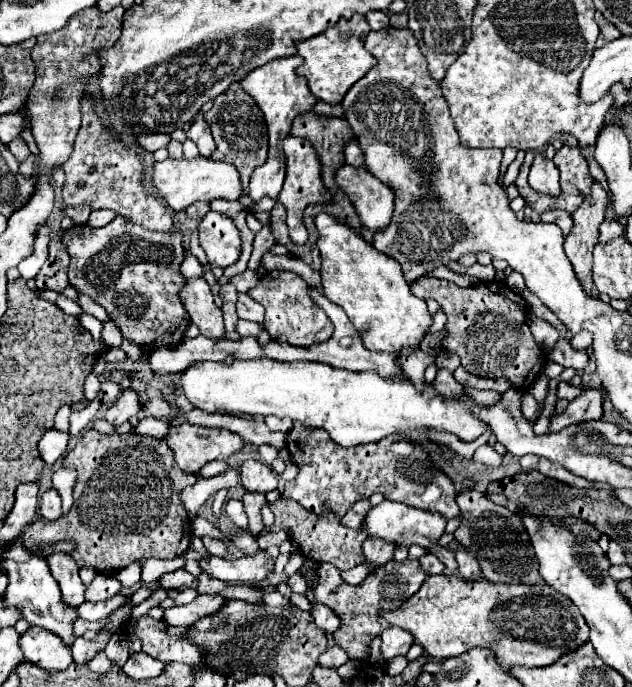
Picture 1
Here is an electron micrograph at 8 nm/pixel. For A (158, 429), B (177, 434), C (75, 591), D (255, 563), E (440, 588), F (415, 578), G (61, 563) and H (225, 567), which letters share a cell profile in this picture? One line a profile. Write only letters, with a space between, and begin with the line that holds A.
A
B
C G
D H
E
F

